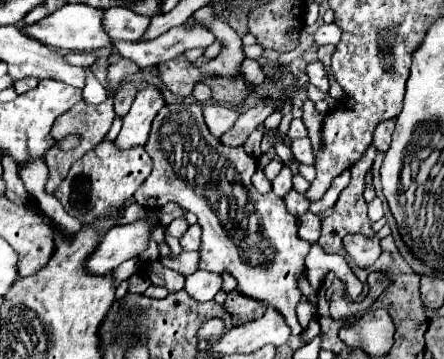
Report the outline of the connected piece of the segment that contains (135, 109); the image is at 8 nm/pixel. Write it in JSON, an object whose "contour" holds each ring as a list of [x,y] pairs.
{"contour":[[[149,85],[147,89],[139,91],[131,105],[131,111],[123,119],[123,127],[115,139],[115,147],[121,151],[137,147],[137,145],[143,147],[149,137],[151,121],[163,105],[165,105],[165,101],[163,101],[159,89]]]}

